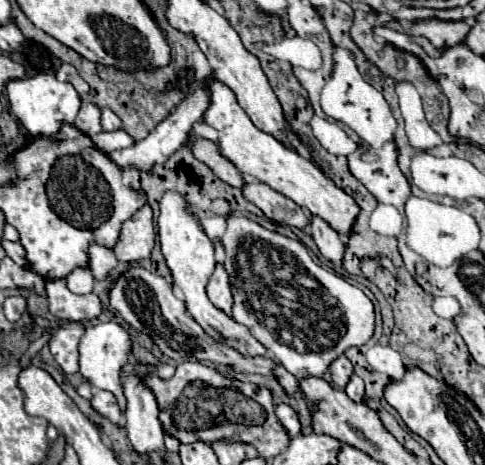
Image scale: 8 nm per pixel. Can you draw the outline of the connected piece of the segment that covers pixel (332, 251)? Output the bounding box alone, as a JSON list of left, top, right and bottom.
[309,216,345,268]

